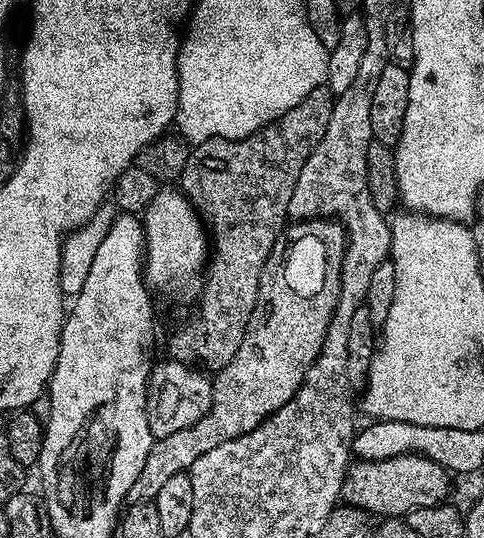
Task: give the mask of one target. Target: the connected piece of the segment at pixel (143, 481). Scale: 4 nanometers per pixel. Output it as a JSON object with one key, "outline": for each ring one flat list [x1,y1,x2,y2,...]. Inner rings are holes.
{"outline":[[335,218,292,222,281,231,270,250,270,258,266,258,266,266,262,266,262,278,258,282,258,302,254,302,242,346,238,346,238,354,234,354,234,358,230,358,230,362,226,362,226,366,211,377,210,410,205,416,198,418,194,426,186,426,186,430,177,430,175,434,166,434,166,438,153,439,150,454,146,454,146,463,142,466,142,474,128,491,128,504,155,501,158,490,162,490,163,484,169,478,174,478,174,474,188,472,194,462,202,458,202,454,222,446,222,442,230,442,254,430,267,416,273,416,279,408,286,406,286,402,294,398,310,366,320,357,332,315,338,306,345,243,344,227]]}

